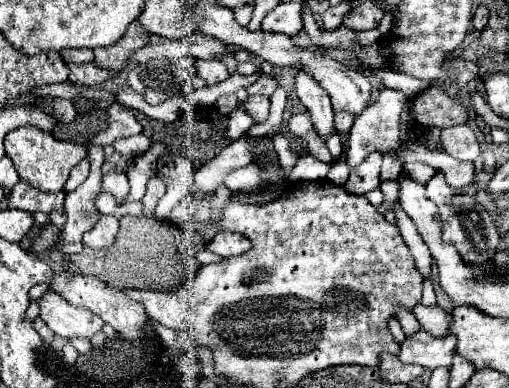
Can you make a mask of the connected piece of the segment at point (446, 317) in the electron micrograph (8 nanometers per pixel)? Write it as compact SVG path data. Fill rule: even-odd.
M419 304L419 306L415 306L413 314L415 314L415 318L419 320L421 328L423 328L425 332L429 332L431 336L443 338L443 336L449 334L449 324L453 322L453 320L451 320L451 314L443 312L439 306L427 308L427 306Z

